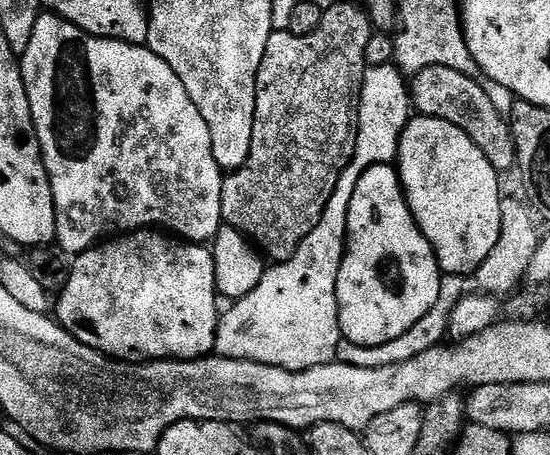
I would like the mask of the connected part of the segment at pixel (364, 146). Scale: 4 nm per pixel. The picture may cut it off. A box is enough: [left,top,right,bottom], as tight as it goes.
[214,64,413,370]

